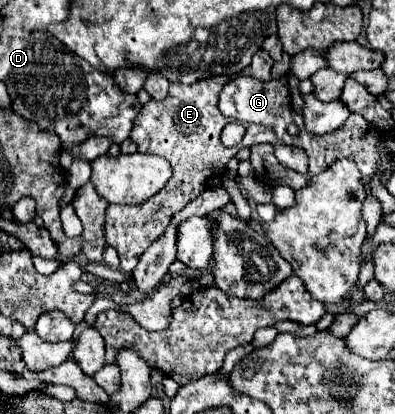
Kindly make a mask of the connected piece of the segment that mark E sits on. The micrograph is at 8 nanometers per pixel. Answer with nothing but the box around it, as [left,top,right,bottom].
[106,77,238,273]

